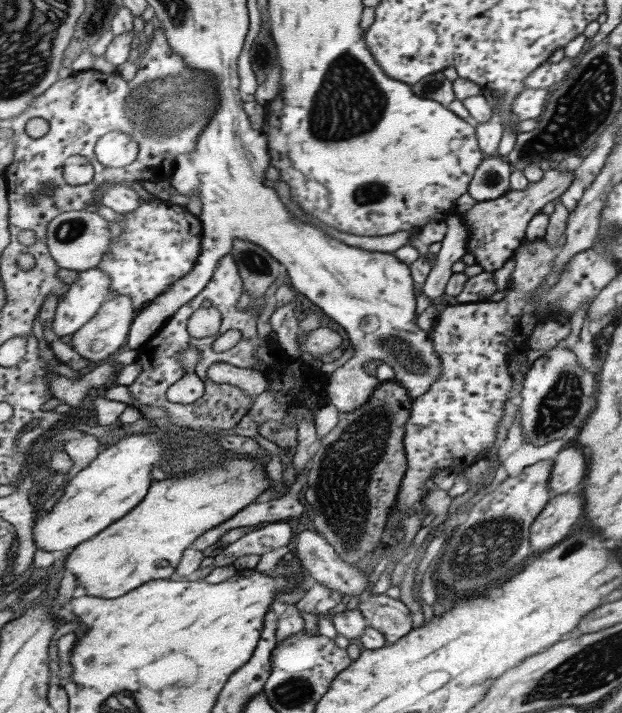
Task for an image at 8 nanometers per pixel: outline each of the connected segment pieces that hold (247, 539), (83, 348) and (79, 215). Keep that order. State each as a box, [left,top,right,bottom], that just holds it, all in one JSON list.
[[200,523,291,577],[69,296,137,363],[47,211,111,272]]

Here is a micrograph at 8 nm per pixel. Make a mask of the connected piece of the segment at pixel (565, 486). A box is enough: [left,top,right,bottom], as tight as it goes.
[550,447,585,496]

